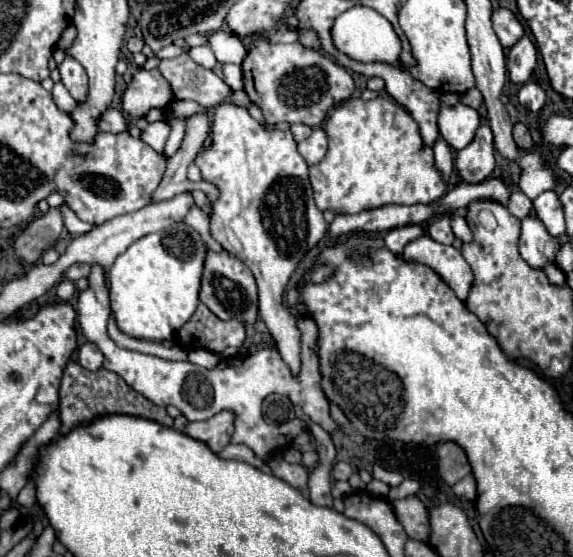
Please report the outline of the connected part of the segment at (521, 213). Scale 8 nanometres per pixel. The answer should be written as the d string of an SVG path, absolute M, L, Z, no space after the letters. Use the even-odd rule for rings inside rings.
M512 187L512 197L510 197L510 203L508 203L508 211L518 219L526 219L532 213L532 201L526 199L526 195L522 195L518 191L518 187Z

